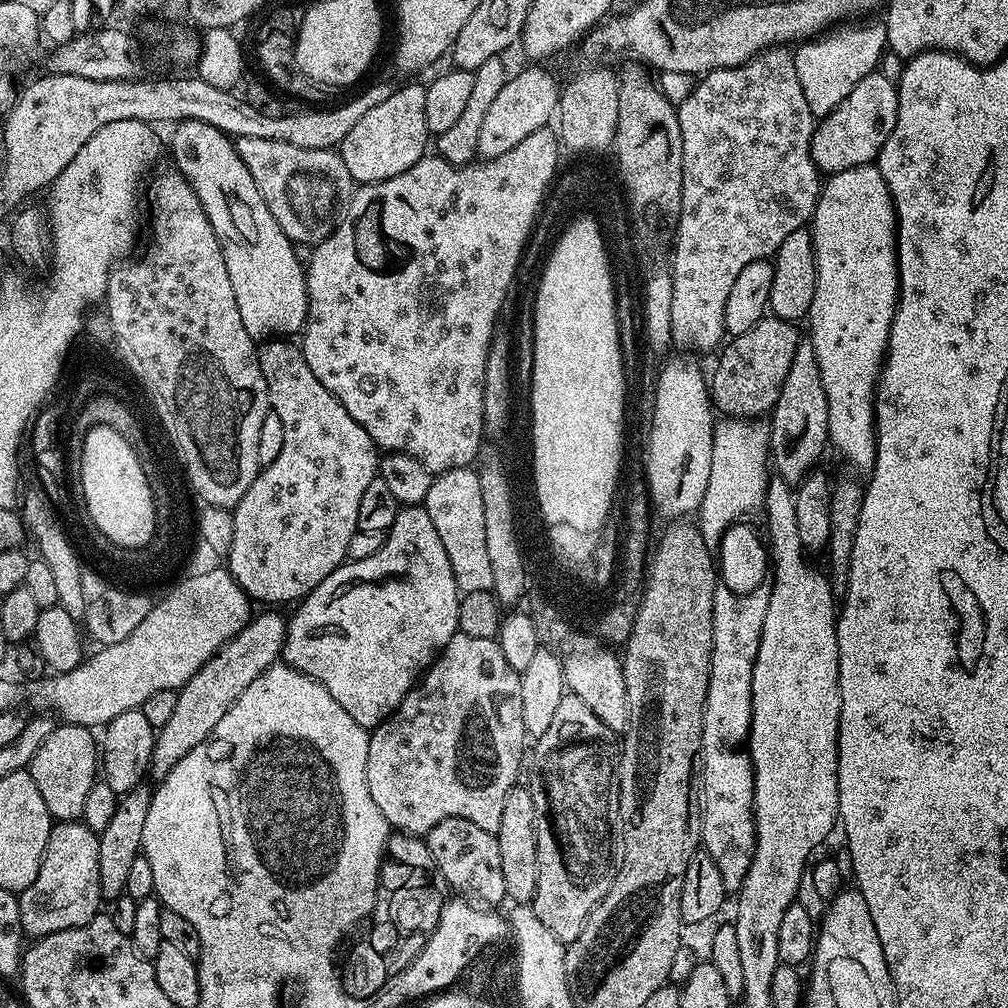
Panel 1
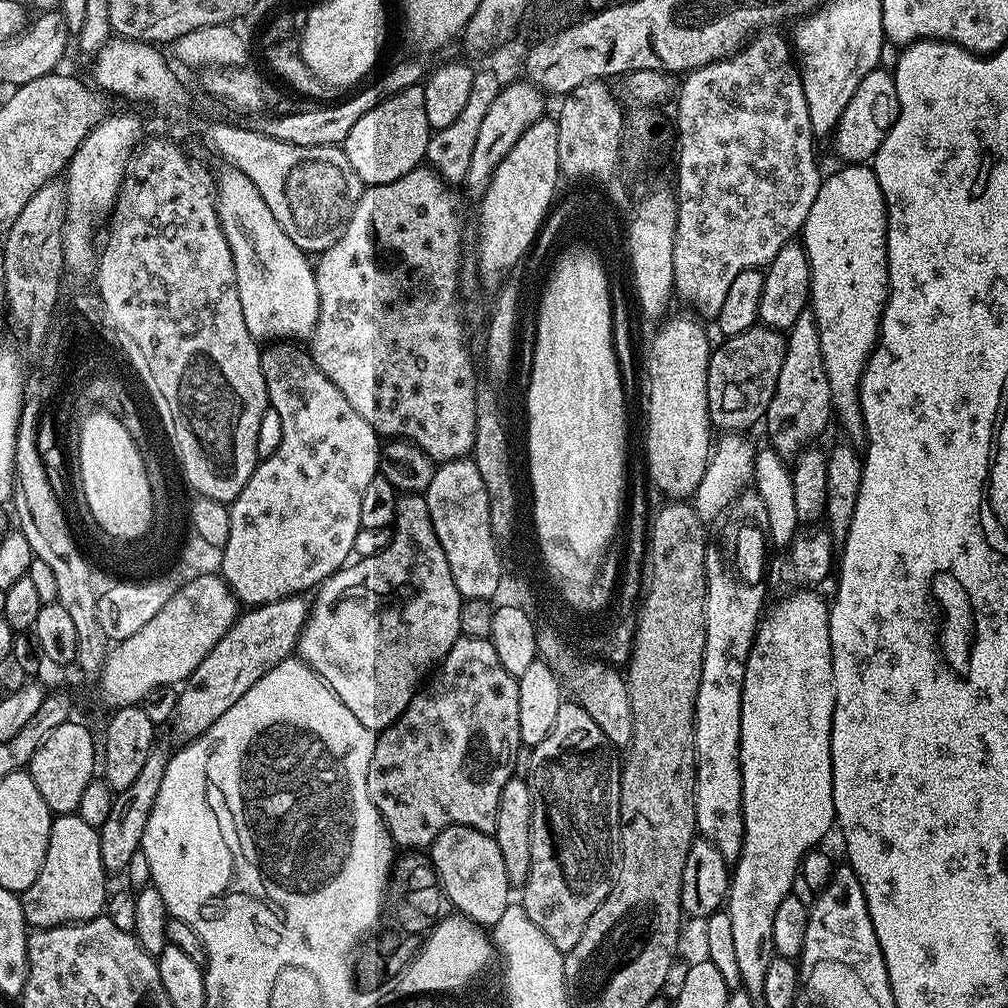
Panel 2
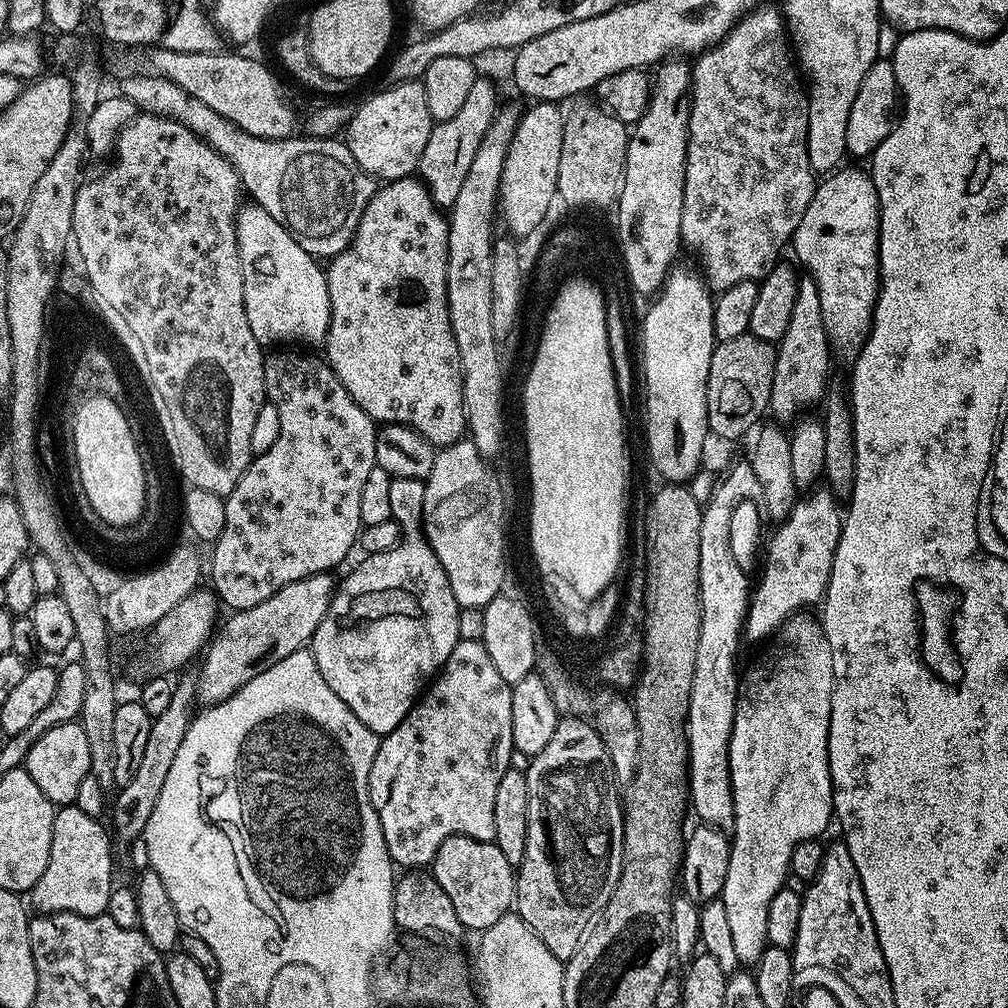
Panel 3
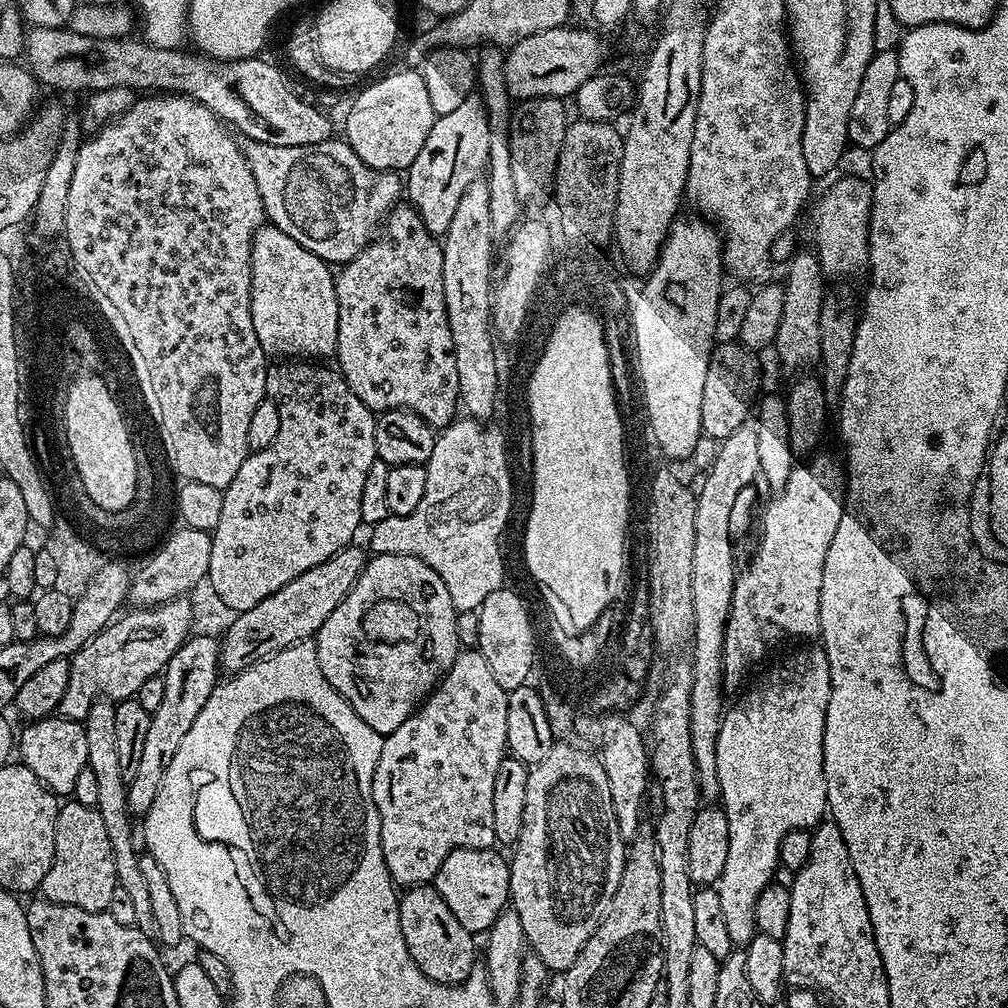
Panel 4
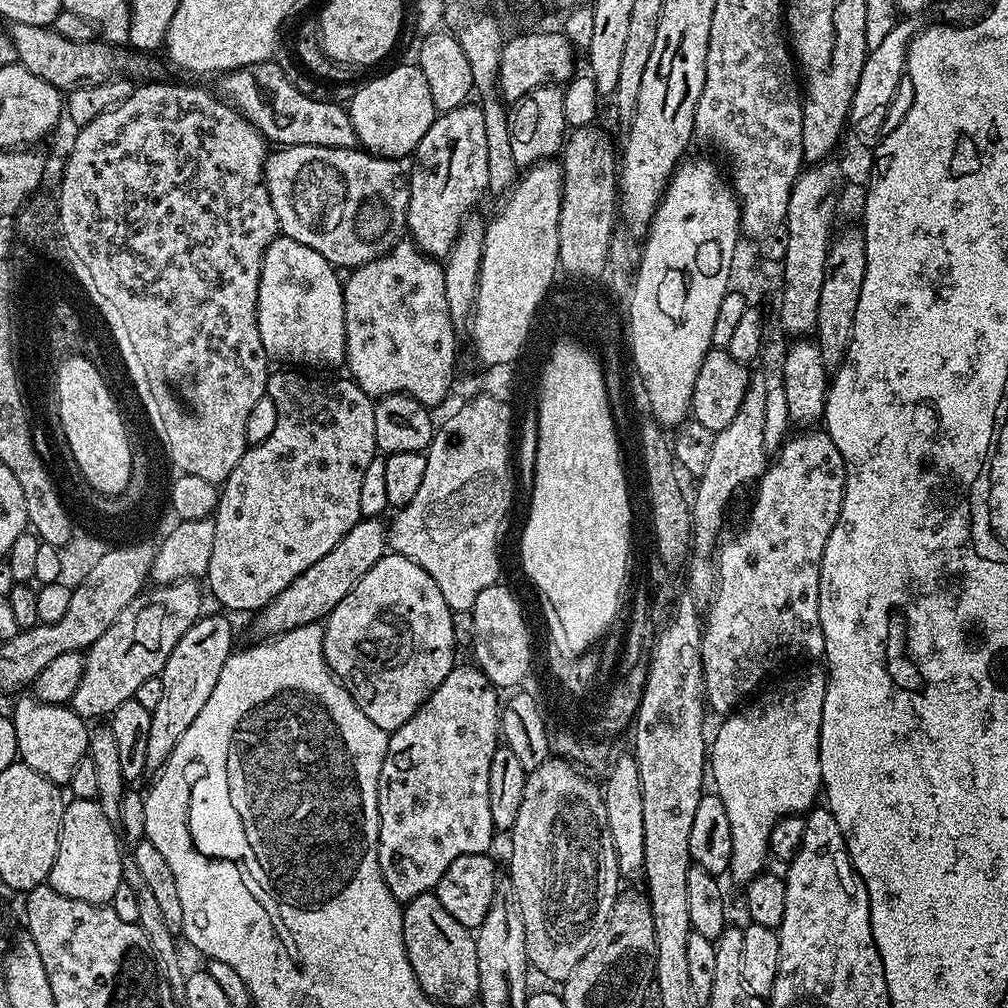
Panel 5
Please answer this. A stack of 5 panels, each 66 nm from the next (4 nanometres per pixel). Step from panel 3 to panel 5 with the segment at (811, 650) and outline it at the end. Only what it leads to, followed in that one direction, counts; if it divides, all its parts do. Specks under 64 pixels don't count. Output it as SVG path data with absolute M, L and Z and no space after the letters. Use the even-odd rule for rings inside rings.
M823 675L812 676L793 692L729 715L716 737L711 737L710 776L716 779L714 792L726 806L732 831L731 875L744 880L757 875L765 867L768 838L776 821L787 814L807 813L817 803L822 792L820 727L827 685Z

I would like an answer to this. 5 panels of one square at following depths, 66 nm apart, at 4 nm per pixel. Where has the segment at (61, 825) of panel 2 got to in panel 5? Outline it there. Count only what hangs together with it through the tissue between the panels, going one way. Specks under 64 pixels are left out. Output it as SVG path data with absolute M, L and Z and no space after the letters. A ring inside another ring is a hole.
M69 799L64 805L62 826L58 834L58 854L50 870L47 883L66 898L107 905L114 898L114 890L124 879L125 853L120 853L121 837L117 825L102 810L99 799Z

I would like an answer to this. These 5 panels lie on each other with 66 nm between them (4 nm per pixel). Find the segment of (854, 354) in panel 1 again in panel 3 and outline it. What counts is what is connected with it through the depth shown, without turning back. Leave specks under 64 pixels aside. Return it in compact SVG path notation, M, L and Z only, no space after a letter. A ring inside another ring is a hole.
M845 167L821 179L794 230L790 248L810 269L822 302L822 318L837 336L861 343L872 325L876 293L880 290L880 207L867 171Z

